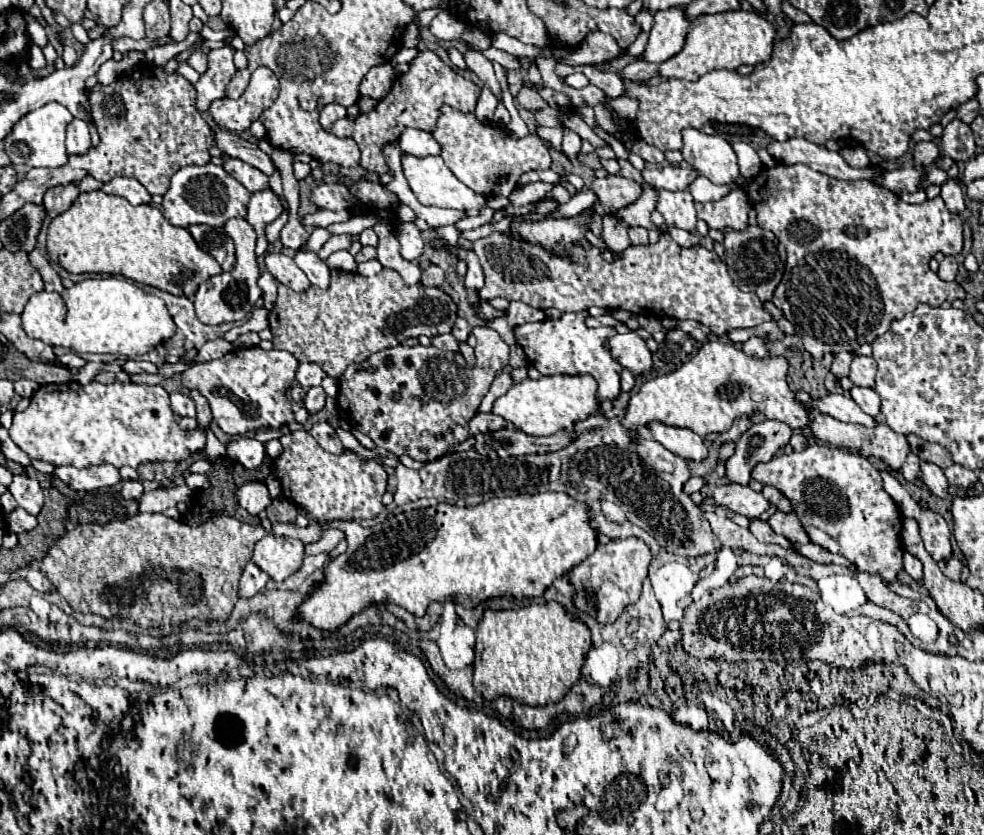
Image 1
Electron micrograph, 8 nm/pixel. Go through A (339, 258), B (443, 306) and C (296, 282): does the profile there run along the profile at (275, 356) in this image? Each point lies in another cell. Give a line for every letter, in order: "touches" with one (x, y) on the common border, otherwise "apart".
A: apart
B: touches (289, 352)
C: apart

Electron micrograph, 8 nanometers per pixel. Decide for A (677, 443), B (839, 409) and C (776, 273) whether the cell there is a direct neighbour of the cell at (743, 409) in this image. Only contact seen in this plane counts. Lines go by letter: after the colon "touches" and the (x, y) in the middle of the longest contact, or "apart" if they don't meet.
A: touches (677, 426)
B: touches (800, 402)
C: apart

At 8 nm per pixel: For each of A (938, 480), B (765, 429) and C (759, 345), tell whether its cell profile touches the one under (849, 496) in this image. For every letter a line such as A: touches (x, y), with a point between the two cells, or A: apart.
A: apart
B: touches (764, 461)
C: apart

